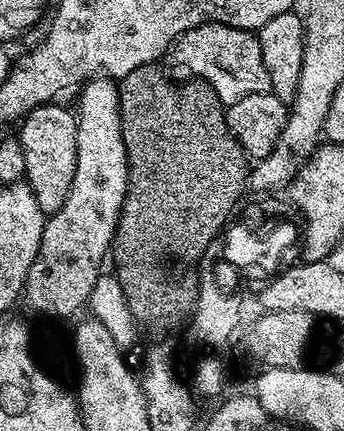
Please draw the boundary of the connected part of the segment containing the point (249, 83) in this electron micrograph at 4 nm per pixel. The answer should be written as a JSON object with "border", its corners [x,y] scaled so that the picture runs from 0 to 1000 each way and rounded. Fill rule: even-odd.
{"border":[[[590,56],[532,74],[483,123],[483,139],[547,165],[558,181],[596,186],[654,246],[692,237],[715,218],[785,206],[785,181],[762,144],[756,95],[724,67],[672,65],[654,56]]]}

